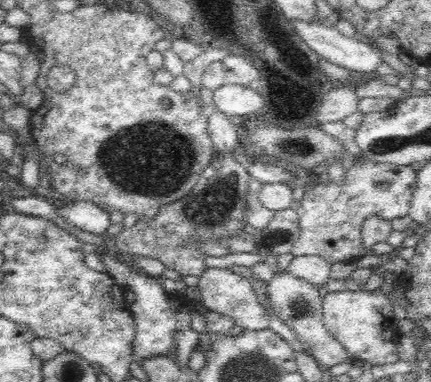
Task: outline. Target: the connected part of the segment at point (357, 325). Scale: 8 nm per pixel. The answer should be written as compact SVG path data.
M380 288L374 291L337 291L330 292L322 298L322 320L324 326L339 344L345 347L346 353L353 358L372 365L395 363L398 357L400 335L393 325L393 307Z

